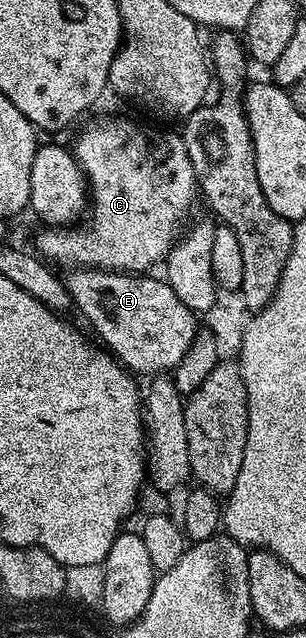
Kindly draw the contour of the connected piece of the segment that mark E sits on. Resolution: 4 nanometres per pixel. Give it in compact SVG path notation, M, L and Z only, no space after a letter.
M70 268L64 276L67 292L71 296L73 307L78 310L79 314L94 327L94 332L99 336L97 339L116 357L119 364L131 373L139 374L143 372L146 378L153 378L159 374L173 373L173 368L181 362L186 356L186 351L194 344L194 335L198 332L199 317L192 310L188 310L188 306L184 306L184 302L180 302L180 298L176 298L176 293L172 291L172 286L168 286L165 279L154 277L154 274L131 274L128 272L112 272L105 268Z

